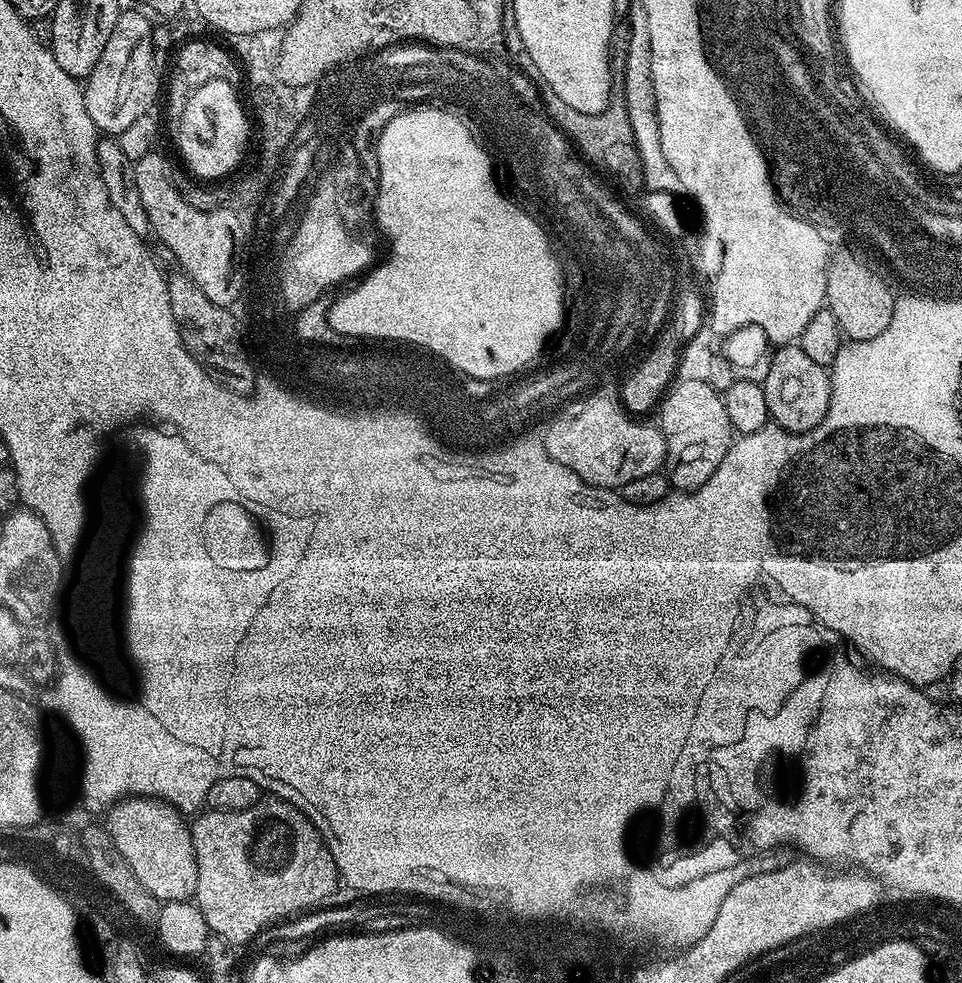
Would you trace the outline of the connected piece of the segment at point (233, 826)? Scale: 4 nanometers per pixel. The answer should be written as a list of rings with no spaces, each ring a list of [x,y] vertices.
[[[272,794],[256,800],[254,806],[246,806],[246,810],[204,810],[200,814],[190,824],[194,858],[198,866],[194,903],[202,918],[206,918],[209,933],[224,933],[224,936],[237,940],[240,946],[247,945],[252,932],[264,921],[319,900],[332,889],[332,864],[328,864],[324,851],[317,843],[320,831],[293,806],[278,804]]]

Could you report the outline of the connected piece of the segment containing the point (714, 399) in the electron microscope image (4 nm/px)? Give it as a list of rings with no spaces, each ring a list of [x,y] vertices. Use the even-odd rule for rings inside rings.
[[[707,379],[680,380],[669,387],[659,401],[658,427],[664,435],[664,467],[668,483],[673,489],[691,492],[700,488],[720,465],[734,439],[730,418],[726,418],[724,397]]]

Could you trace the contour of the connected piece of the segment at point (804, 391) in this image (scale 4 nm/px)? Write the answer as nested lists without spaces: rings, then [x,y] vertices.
[[[780,346],[771,353],[763,372],[764,397],[768,415],[775,427],[783,428],[785,432],[809,432],[822,420],[832,393],[828,368],[818,366],[818,362],[802,354],[799,346]]]

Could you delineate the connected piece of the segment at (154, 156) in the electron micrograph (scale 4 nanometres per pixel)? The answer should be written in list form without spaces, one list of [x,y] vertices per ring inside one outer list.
[[[159,151],[146,154],[135,161],[134,182],[138,182],[138,195],[146,214],[150,218],[155,239],[160,239],[172,251],[180,263],[179,271],[184,273],[206,294],[212,303],[232,306],[236,302],[228,292],[228,268],[232,268],[232,216],[210,216],[207,211],[195,208],[190,201],[172,185],[168,175],[172,168]]]

